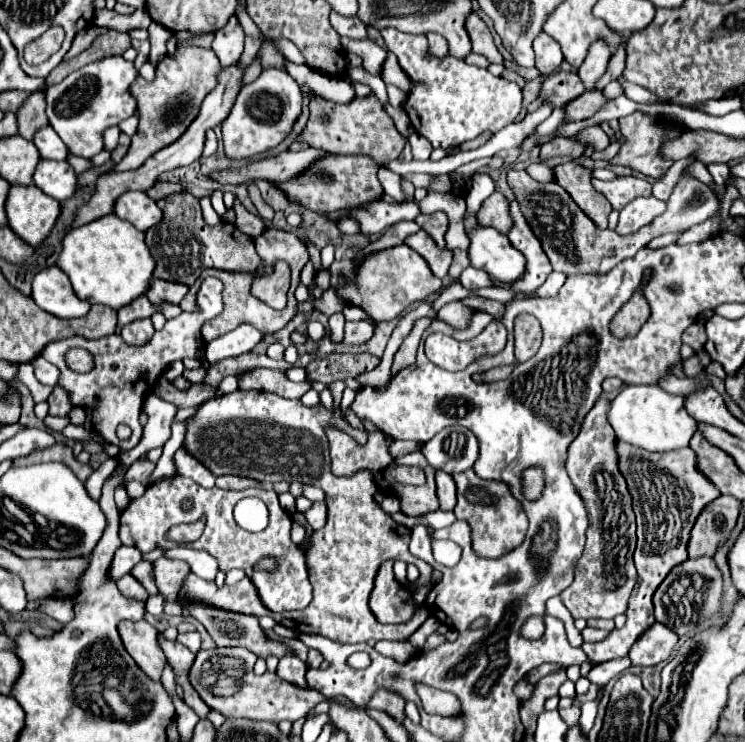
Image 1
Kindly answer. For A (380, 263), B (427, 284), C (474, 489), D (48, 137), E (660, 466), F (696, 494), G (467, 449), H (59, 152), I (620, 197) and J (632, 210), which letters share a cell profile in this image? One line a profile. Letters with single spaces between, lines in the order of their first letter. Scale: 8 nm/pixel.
A B
C
D H
E F
G
I
J

